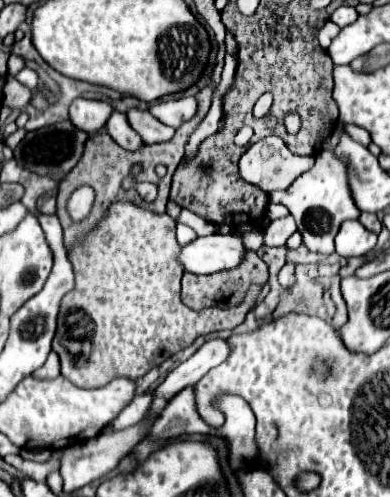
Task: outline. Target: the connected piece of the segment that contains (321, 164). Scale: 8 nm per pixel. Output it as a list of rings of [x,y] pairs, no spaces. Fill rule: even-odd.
[[[323,150],[317,153],[315,165],[311,171],[301,175],[293,187],[285,191],[273,191],[269,195],[271,203],[283,203],[291,215],[297,221],[297,229],[303,235],[303,243],[309,247],[309,251],[331,255],[335,251],[333,237],[337,235],[339,227],[347,219],[359,219],[359,209],[353,203],[353,195],[349,191],[349,179],[347,179],[347,165],[339,161],[331,150]]]

